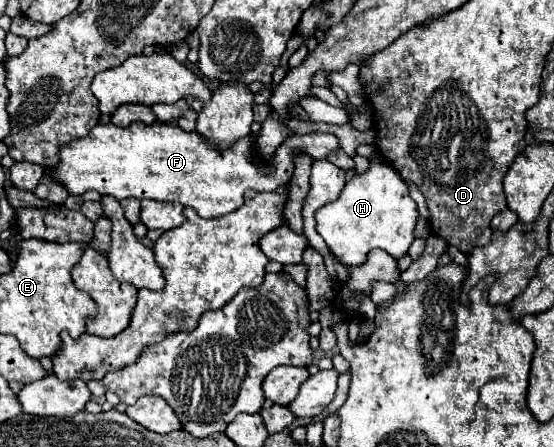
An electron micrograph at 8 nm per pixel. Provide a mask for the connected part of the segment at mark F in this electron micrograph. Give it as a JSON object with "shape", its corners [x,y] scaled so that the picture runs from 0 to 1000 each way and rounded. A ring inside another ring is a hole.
{"shape":[[[202,273],[195,277],[173,277],[159,304],[137,309],[126,322],[108,322],[105,336],[105,362],[87,376],[87,389],[94,403],[112,412],[123,434],[130,438],[148,438],[159,425],[173,425],[181,438],[206,438],[209,447],[224,443],[271,443],[271,447],[289,447],[289,452],[321,452],[329,461],[347,461],[365,488],[397,488],[412,474],[422,474],[440,456],[440,430],[444,425],[464,425],[468,430],[500,430],[498,425],[523,403],[531,389],[531,358],[523,349],[527,336],[545,336],[545,340],[603,340],[614,331],[610,309],[603,300],[549,300],[549,304],[527,304],[516,313],[509,331],[502,331],[491,367],[495,367],[495,389],[477,394],[458,367],[451,367],[451,353],[458,349],[455,336],[455,304],[444,304],[444,313],[433,313],[430,322],[415,327],[415,336],[383,336],[365,304],[354,295],[332,295],[321,282],[303,282],[303,277],[256,277],[256,273],[238,273],[231,286],[206,282]]]}

